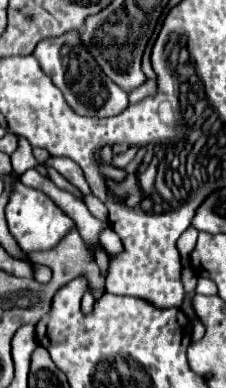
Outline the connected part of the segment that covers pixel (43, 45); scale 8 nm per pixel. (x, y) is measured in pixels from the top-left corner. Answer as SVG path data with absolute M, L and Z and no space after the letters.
M78 30L66 32L58 38L40 40L34 50L34 56L38 58L42 70L62 90L66 102L76 114L106 118L106 116L120 114L128 106L128 94L102 72L102 68L92 58L92 54L82 46Z

